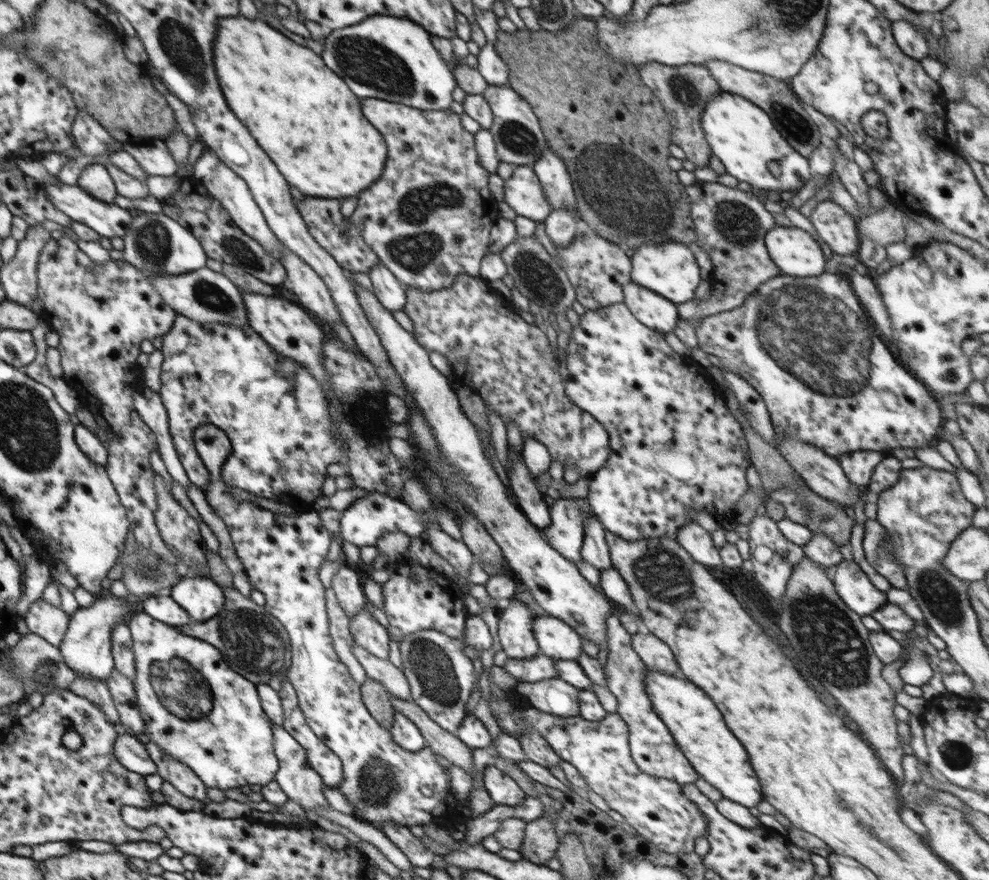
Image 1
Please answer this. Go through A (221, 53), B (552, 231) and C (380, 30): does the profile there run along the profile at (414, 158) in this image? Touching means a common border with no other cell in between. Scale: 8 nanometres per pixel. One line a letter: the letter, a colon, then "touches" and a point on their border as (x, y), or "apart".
A: touches (384, 142)
B: apart
C: touches (405, 105)

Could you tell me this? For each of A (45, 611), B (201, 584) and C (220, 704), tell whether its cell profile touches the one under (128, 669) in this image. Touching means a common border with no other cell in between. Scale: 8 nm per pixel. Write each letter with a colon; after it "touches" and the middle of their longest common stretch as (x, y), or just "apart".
A: apart
B: apart
C: touches (132, 649)

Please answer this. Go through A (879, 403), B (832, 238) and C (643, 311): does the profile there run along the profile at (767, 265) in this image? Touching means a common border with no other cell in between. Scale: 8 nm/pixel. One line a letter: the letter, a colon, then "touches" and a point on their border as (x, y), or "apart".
A: touches (744, 299)
B: apart
C: touches (678, 312)

